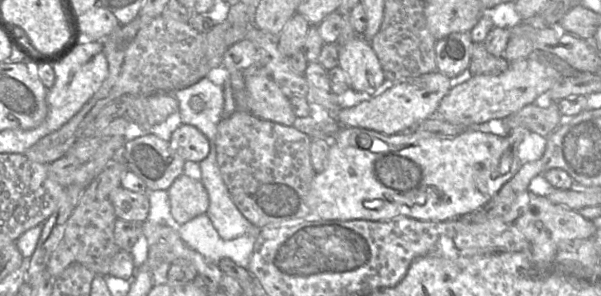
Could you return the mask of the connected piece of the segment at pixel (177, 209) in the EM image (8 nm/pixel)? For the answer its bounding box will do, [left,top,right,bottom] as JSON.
[167,174,209,225]

